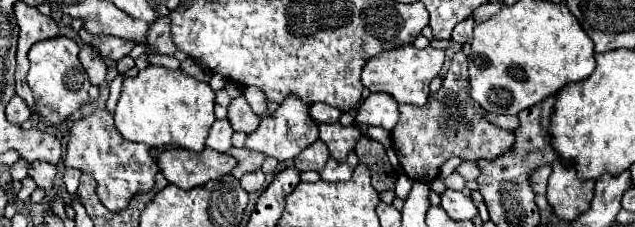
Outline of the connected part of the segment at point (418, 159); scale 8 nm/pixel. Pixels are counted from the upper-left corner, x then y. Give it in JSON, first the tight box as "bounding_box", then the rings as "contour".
{"bounding_box":[391,51,515,183],"contour":[[[463,51],[455,53],[449,71],[443,77],[441,89],[431,93],[423,107],[399,105],[399,113],[401,117],[391,131],[391,141],[405,175],[413,181],[431,183],[439,173],[439,167],[451,157],[459,157],[463,161],[495,159],[515,145],[513,131],[493,125],[487,119],[485,109],[469,97],[467,55]]]}

